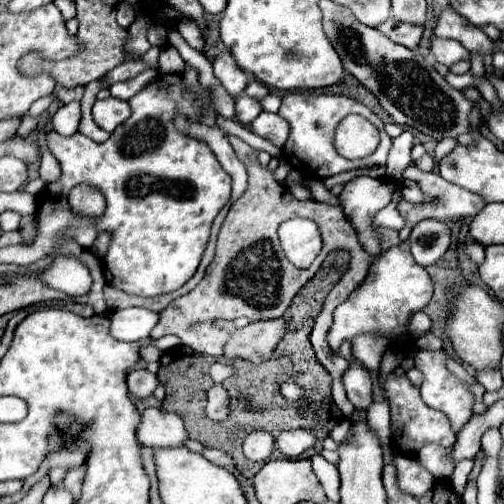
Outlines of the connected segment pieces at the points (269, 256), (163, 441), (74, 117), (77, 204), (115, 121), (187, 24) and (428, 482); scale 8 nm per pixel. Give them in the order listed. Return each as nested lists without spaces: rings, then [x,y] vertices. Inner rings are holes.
[[[227,135],[227,139],[229,139],[231,147],[235,149],[237,157],[247,167],[247,175],[249,175],[247,191],[231,205],[231,209],[221,225],[221,231],[217,237],[217,247],[215,247],[215,257],[211,261],[211,265],[207,267],[205,277],[191,293],[175,299],[167,309],[163,309],[159,313],[159,323],[151,331],[151,339],[159,339],[167,333],[175,333],[181,339],[187,339],[191,335],[191,325],[203,325],[203,323],[213,321],[217,317],[223,317],[223,319],[247,317],[251,321],[277,319],[291,305],[291,299],[295,297],[295,293],[317,273],[317,269],[323,263],[323,259],[327,257],[327,253],[337,251],[337,249],[345,249],[351,255],[349,271],[341,277],[341,281],[325,297],[325,305],[323,305],[319,317],[315,319],[315,337],[311,337],[311,345],[313,345],[313,351],[317,355],[317,361],[333,377],[333,401],[335,401],[335,405],[343,411],[345,417],[351,417],[355,407],[349,403],[345,389],[343,389],[343,373],[345,373],[345,369],[349,369],[349,363],[345,359],[341,359],[335,351],[329,349],[325,335],[327,335],[327,329],[331,327],[331,321],[333,321],[333,309],[339,303],[343,303],[349,297],[349,293],[365,279],[373,257],[369,257],[369,253],[359,243],[357,231],[345,219],[345,215],[341,213],[341,207],[331,207],[327,203],[317,203],[317,201],[295,199],[281,183],[275,181],[275,177],[269,169],[259,165],[257,155],[253,153],[253,149],[247,143],[243,143],[239,137],[233,137],[233,135]],[[293,217],[305,217],[305,219],[315,221],[319,227],[319,233],[323,237],[323,249],[321,249],[319,257],[315,259],[311,269],[305,269],[305,271],[295,269],[283,257],[281,247],[279,247],[279,239],[277,239],[277,227],[283,221],[293,219]]]
[[[147,407],[141,413],[137,439],[145,447],[175,447],[183,445],[183,441],[187,439],[187,431],[179,415],[161,411],[159,407]]]
[[[71,101],[63,107],[59,107],[57,113],[53,115],[53,129],[61,135],[73,135],[73,133],[77,133],[79,119],[81,119],[79,101]]]
[[[77,185],[69,193],[69,209],[75,215],[85,215],[97,221],[105,213],[105,199],[97,189],[91,189],[87,185]]]
[[[109,97],[105,101],[97,101],[93,105],[93,119],[95,123],[105,129],[105,131],[115,131],[117,125],[125,123],[131,115],[131,109],[129,109],[129,103],[127,101],[121,101],[121,99],[115,99],[115,97]]]
[[[181,19],[181,21],[179,21],[179,33],[183,35],[183,39],[185,39],[193,49],[197,49],[199,53],[205,55],[205,41],[203,41],[201,31],[197,29],[197,25],[193,25],[193,21]]]
[[[393,457],[393,463],[397,467],[397,485],[403,493],[423,497],[433,489],[433,475],[417,459],[409,461],[409,457]]]

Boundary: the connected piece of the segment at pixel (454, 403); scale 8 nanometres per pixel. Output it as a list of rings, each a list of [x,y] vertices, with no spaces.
[[[419,351],[415,355],[415,367],[423,371],[425,381],[421,385],[421,397],[431,409],[439,409],[449,417],[451,429],[459,433],[471,419],[473,397],[447,369],[445,351]]]

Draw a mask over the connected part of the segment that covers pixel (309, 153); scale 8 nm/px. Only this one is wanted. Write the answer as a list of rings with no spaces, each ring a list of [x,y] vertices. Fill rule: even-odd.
[[[289,93],[283,97],[279,115],[289,123],[291,131],[289,131],[289,141],[283,147],[283,153],[287,157],[287,161],[291,163],[293,169],[301,171],[305,177],[331,177],[343,171],[351,171],[357,167],[367,167],[367,165],[385,165],[389,149],[391,149],[391,137],[385,133],[383,129],[383,121],[365,105],[357,103],[351,97],[343,97],[343,95],[317,95],[317,93]],[[349,113],[359,113],[365,119],[369,119],[381,133],[381,143],[377,147],[377,151],[369,157],[360,160],[348,160],[339,157],[334,147],[335,127],[337,123],[347,117]]]

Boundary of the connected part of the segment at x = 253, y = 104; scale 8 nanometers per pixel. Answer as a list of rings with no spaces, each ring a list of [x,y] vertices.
[[[247,95],[239,97],[237,103],[235,103],[235,115],[237,115],[239,123],[243,123],[243,125],[249,125],[261,111],[263,109],[261,109],[259,101],[255,101],[255,99],[247,97]]]

